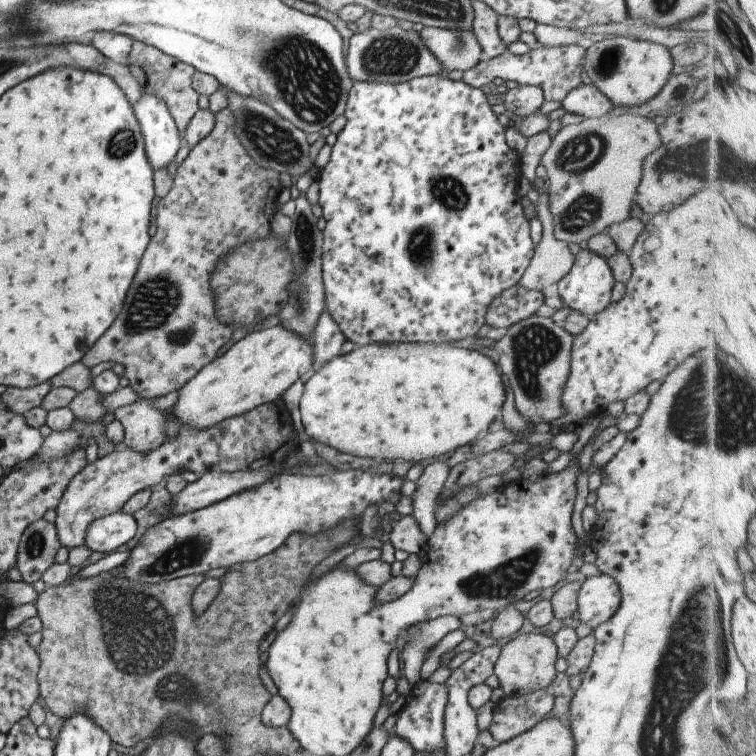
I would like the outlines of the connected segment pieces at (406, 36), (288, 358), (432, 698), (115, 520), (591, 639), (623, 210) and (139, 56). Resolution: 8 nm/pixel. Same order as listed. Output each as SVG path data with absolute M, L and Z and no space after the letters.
M402 26L385 31L370 28L353 33L345 53L347 71L354 81L367 83L403 83L426 75L445 74L439 60L426 48L419 33L405 30Z
M280 325L252 331L220 352L194 378L184 383L170 412L171 418L197 431L206 430L257 406L279 402L296 380L305 379L313 370L311 346L312 342Z
M420 680L411 689L406 704L402 708L402 711L398 713L393 733L407 740L415 751L431 753L436 749L440 749L444 754L447 754L443 730L448 695L447 686L444 683Z
M123 510L92 521L85 536L88 548L98 552L113 552L132 540L138 532L136 519Z
M580 623L580 625L574 629L579 641L567 656L568 668L565 670L565 673L568 674L569 677L578 676L578 674L583 676L588 670L595 653L596 639L593 635L593 630L591 626L586 626L584 623Z
M634 113L585 119L558 131L540 160L546 168L549 211L556 240L582 244L598 233L607 232L612 225L630 219L634 195L643 177L643 160L660 146L661 136L654 121Z
M140 41L133 42L128 57L128 64L126 65L132 76L139 82L141 88L144 89L144 92L156 94L156 96L166 103L172 118L175 120L177 129L181 136L183 136L188 123L199 109L199 94L192 86L195 68L173 56L167 55L155 46L147 45Z

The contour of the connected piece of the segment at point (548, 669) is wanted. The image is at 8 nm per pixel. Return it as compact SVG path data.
M533 633L522 634L522 636L514 638L501 649L500 656L495 662L493 673L498 677L499 686L505 695L530 694L546 689L551 684L557 675L556 661L558 659L557 648L552 637L549 638L545 635Z

